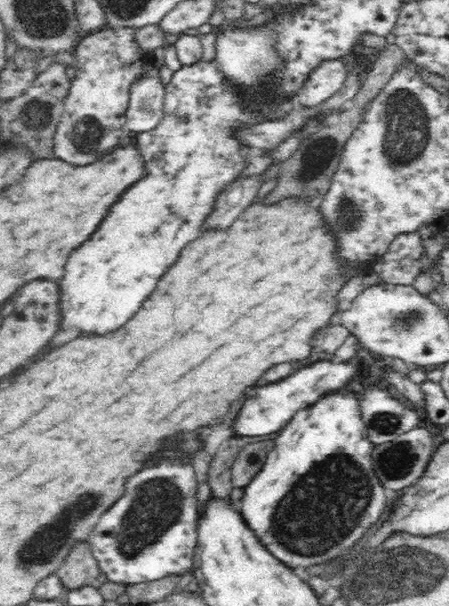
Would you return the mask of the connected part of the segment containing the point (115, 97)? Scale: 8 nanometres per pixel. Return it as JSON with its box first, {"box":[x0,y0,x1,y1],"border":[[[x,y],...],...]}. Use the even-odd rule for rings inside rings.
{"box":[51,27,149,167],"border":[[[107,27],[99,32],[86,34],[80,39],[73,54],[80,67],[66,97],[64,115],[59,120],[51,139],[51,155],[73,167],[91,165],[113,149],[117,139],[129,137],[126,109],[129,101],[129,83],[140,77],[149,55],[141,54],[135,40],[135,29]]]}

